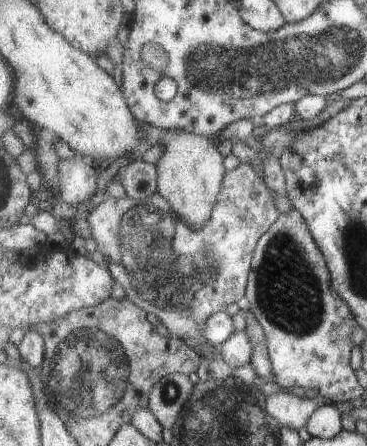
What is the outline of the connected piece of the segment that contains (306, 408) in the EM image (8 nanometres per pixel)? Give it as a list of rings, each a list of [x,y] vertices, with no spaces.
[[[284,390],[268,396],[266,411],[280,426],[300,430],[308,425],[310,416],[318,408],[329,403],[330,400],[319,393],[315,398],[298,398],[291,391]]]

